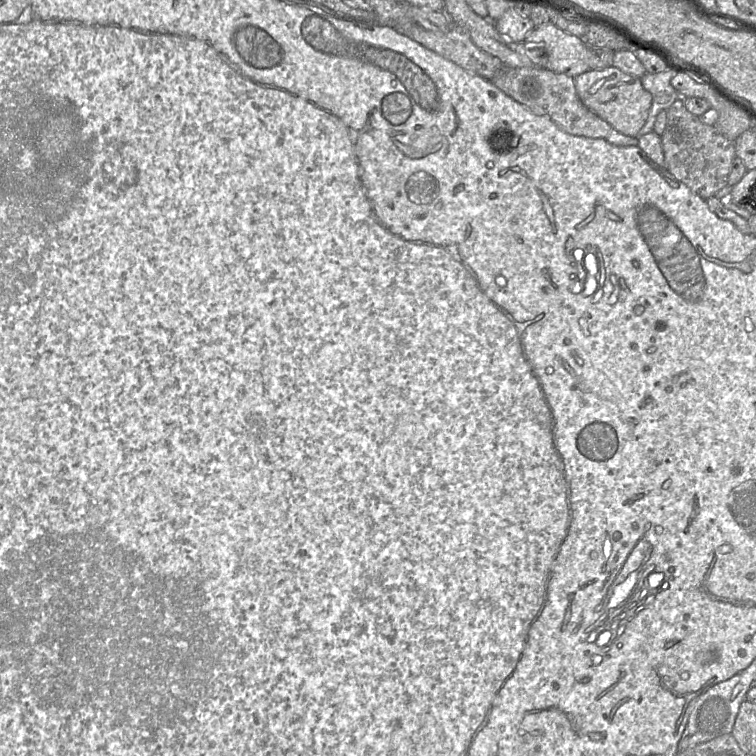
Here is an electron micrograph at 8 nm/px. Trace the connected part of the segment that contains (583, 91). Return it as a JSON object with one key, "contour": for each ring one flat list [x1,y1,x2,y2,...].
{"contour":[[613,66,599,70,590,69,575,77,575,88,581,102,614,129,627,136,641,136,640,130,648,118,653,97,644,89,638,77]]}

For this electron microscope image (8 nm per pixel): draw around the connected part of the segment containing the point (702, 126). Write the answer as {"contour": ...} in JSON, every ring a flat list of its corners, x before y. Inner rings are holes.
{"contour":[[678,98,668,109,668,119,664,133,661,135,665,168,679,181,689,187,703,199,714,196,728,185,728,176,732,161,736,157,735,142,724,137,714,126,707,125,700,117,690,113,685,106,685,98]]}

